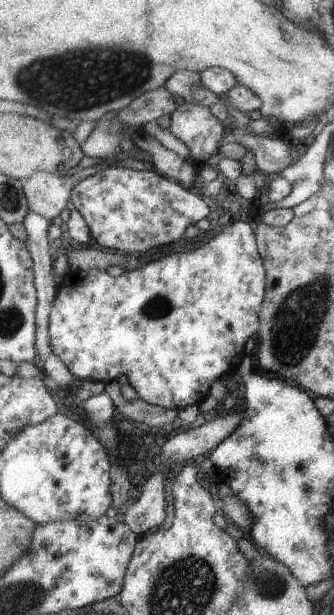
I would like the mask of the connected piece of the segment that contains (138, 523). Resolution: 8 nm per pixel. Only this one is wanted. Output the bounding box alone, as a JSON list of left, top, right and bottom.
[119,470,174,536]

